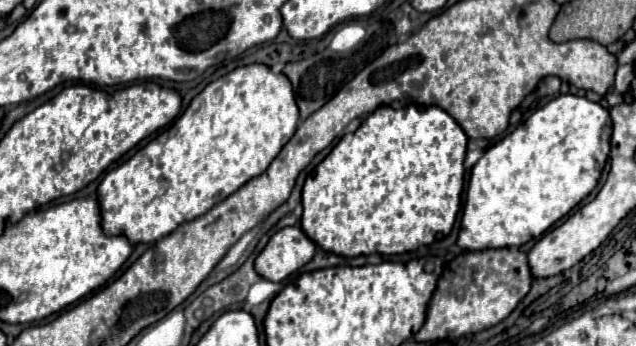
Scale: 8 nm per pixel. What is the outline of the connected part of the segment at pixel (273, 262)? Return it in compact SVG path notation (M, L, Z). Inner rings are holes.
M289 226L271 236L269 244L255 260L255 270L265 280L283 282L301 270L313 256L315 242L299 226Z

